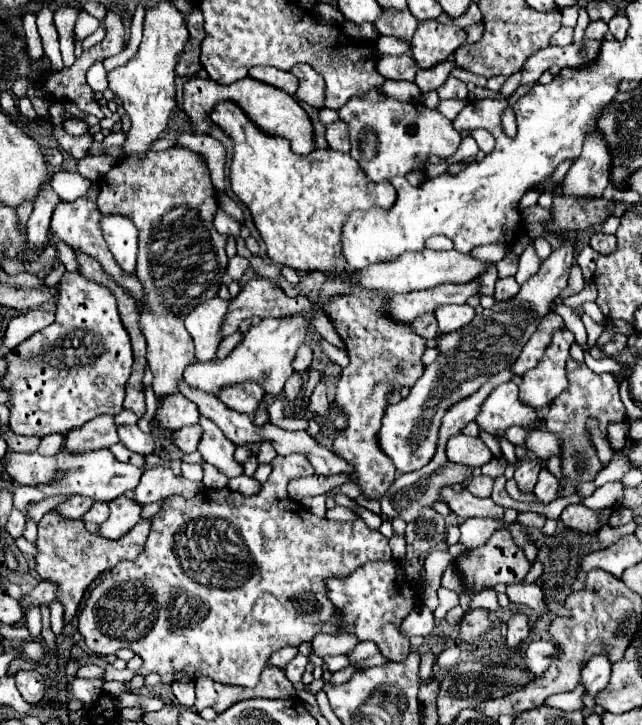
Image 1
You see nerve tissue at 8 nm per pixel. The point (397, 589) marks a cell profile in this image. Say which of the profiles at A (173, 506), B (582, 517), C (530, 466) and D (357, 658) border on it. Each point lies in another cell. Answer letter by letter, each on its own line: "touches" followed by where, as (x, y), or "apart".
A: touches (343, 576)
B: apart
C: apart
D: touches (376, 646)

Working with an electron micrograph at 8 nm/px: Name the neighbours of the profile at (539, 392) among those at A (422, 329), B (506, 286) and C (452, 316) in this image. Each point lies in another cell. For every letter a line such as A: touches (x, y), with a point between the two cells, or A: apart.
A: apart
B: apart
C: apart

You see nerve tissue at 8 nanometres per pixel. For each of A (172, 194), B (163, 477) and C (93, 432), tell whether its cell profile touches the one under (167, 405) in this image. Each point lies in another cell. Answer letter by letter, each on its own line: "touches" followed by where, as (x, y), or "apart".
A: touches (168, 392)
B: apart
C: apart

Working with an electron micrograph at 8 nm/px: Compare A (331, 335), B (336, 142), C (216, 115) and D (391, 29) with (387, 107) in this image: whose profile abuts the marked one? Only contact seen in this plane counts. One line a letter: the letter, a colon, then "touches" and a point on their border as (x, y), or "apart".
A: apart
B: touches (348, 133)
C: touches (363, 171)
D: apart

